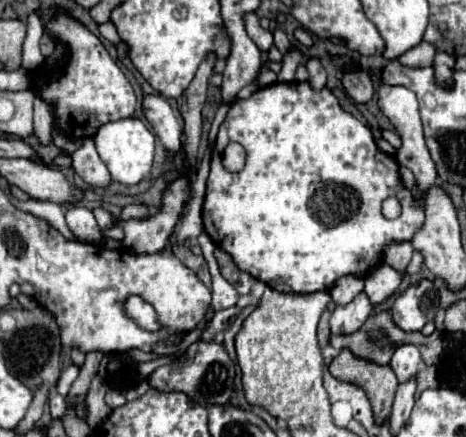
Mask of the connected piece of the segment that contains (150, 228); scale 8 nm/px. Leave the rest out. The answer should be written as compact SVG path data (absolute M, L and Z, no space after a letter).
M186 177L170 183L170 187L168 187L168 191L164 193L164 199L162 199L162 209L156 215L152 215L150 219L146 219L146 221L138 221L138 219L132 219L132 221L116 221L116 217L112 217L106 209L94 209L96 221L98 221L98 225L100 225L102 231L112 229L114 225L120 225L124 229L124 233L126 233L126 239L124 241L128 243L128 247L134 253L156 253L156 251L160 251L160 249L164 249L168 245L168 241L170 241L172 233L174 233L174 225L182 217L184 203L188 199L188 195L186 195L188 183L190 183L190 179L186 179Z

